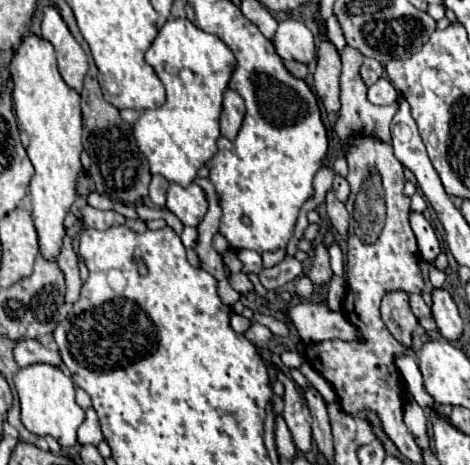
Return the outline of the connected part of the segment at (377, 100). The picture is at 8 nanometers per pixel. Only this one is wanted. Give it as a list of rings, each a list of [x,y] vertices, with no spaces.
[[[381,77],[375,85],[369,87],[367,97],[369,97],[369,101],[375,103],[375,105],[391,105],[391,103],[397,101],[397,91],[395,91],[395,87],[391,85],[389,79]]]

